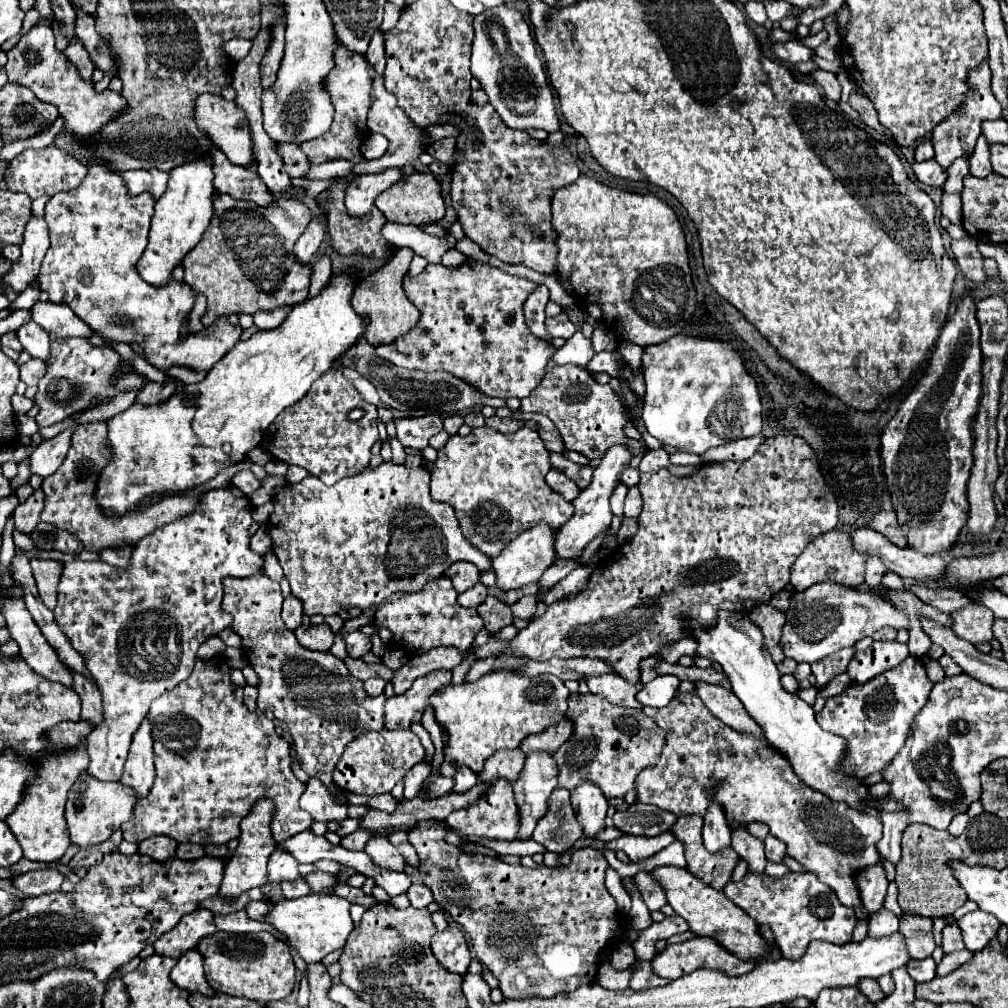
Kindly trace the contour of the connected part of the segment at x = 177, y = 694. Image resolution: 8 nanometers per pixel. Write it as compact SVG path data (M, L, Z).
M220 655L208 661L198 659L186 683L180 683L152 703L148 719L152 721L156 779L150 795L136 803L134 817L120 827L126 841L140 843L152 835L166 835L178 843L192 841L198 845L224 845L240 835L240 821L250 813L252 805L260 797L270 797L276 803L272 835L278 843L310 829L314 823L310 815L306 815L306 811L302 811L298 805L306 785L298 781L290 769L290 743L286 737L276 733L274 723L266 715L246 709L242 703L242 687L230 681L226 657Z

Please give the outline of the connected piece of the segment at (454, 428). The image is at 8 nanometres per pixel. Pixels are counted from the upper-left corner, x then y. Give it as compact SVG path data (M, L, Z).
M448 415L448 417L444 419L444 431L446 431L448 435L456 435L462 423L464 423L462 415Z

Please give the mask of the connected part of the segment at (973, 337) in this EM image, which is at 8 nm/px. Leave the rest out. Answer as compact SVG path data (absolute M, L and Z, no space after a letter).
M962 295L956 303L954 315L942 329L936 351L930 357L926 375L918 381L916 389L904 399L896 415L884 427L880 441L880 457L884 465L884 475L888 481L888 491L898 513L900 527L904 529L910 547L932 555L948 551L960 529L968 519L968 499L966 483L972 469L972 419L978 411L982 383L982 351L980 351L980 327L976 319L976 305L970 295Z

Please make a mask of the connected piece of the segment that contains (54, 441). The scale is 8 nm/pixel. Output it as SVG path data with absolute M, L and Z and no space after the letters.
M68 427L62 433L58 433L56 437L42 441L36 447L36 451L32 453L32 463L30 463L32 473L38 473L42 477L52 475L62 465L66 451L70 449L70 439L72 439L74 431L76 431L74 427Z

